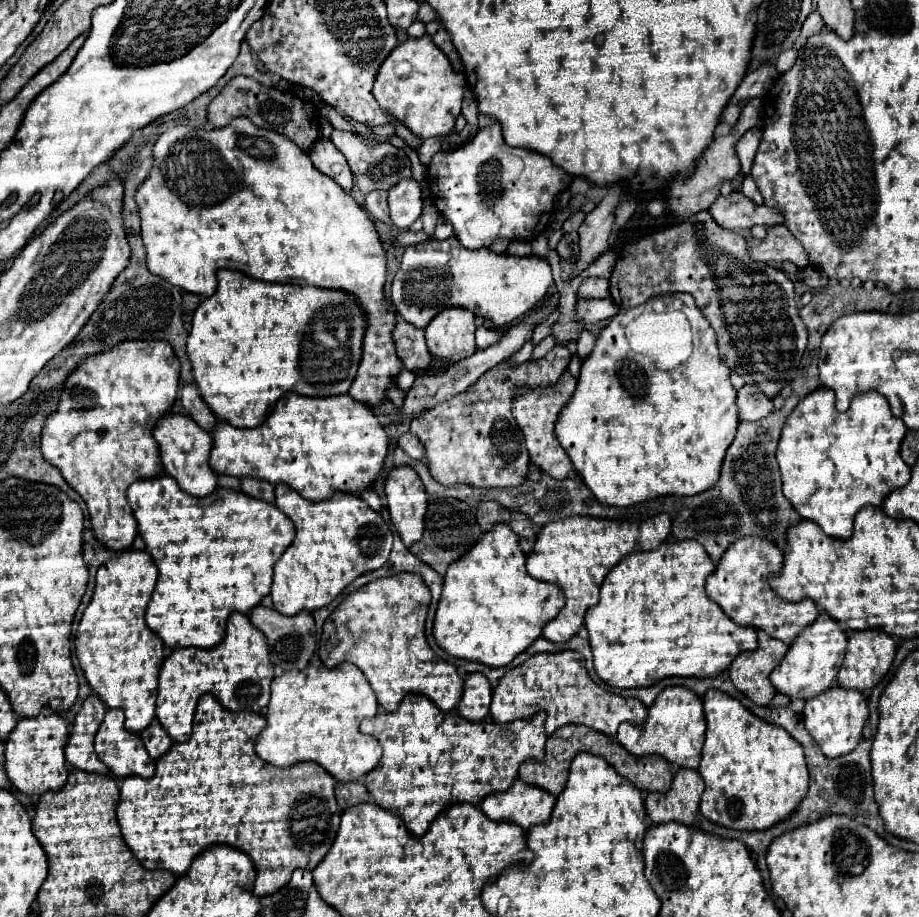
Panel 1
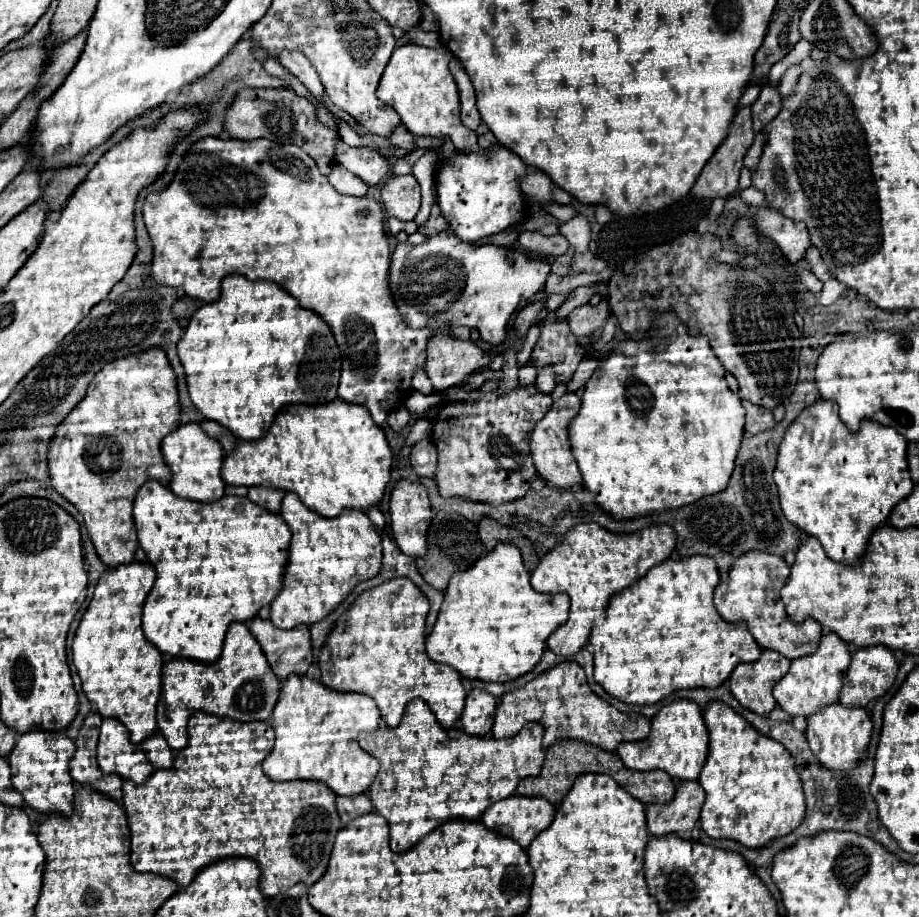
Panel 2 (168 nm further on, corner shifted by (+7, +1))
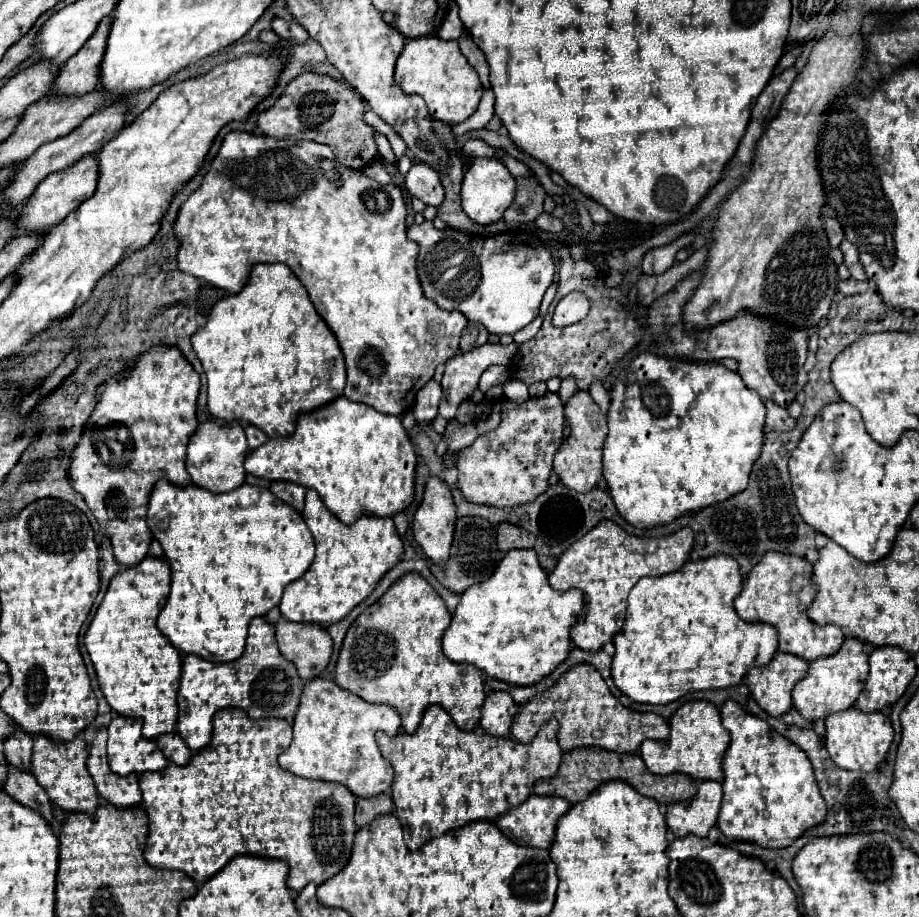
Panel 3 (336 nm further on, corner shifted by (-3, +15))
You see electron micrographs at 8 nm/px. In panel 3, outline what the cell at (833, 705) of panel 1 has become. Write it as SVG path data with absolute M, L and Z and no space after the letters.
M849 708L847 712L839 712L825 720L825 748L831 760L845 770L857 772L875 772L879 764L885 760L889 746L893 742L893 726L891 720L883 712L859 712L857 708Z

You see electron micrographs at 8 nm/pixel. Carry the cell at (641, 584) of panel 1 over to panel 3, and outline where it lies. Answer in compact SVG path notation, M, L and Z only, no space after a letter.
M713 556L713 560L687 562L679 572L665 574L661 578L641 578L635 584L635 588L631 590L631 594L629 594L629 606L627 606L623 630L613 640L613 644L617 648L617 654L615 654L613 666L611 666L611 676L613 676L615 686L625 696L629 696L633 702L639 702L639 704L669 704L669 702L675 702L675 700L683 698L687 692L711 690L711 688L719 690L719 688L739 686L749 668L753 668L753 666L767 666L771 662L771 658L777 654L777 630L771 624L751 624L751 622L745 622L745 620L741 620L737 616L737 612L733 608L733 600L739 596L741 588L743 588L743 576L739 572L739 564L735 564L735 560L731 560L729 556Z

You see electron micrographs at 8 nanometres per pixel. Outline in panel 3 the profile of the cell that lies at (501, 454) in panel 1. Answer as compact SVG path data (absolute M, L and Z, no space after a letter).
M559 394L529 398L521 406L503 406L501 424L457 454L459 490L473 504L511 508L533 502L549 486L553 456L563 442L563 404Z

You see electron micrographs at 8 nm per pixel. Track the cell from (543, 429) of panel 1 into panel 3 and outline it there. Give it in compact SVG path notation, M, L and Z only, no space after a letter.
M577 392L571 396L571 400L565 406L565 418L569 420L571 434L569 438L561 444L559 452L555 454L553 460L553 470L559 476L561 484L575 490L575 492L589 492L593 490L599 480L603 478L603 444L607 438L607 416L599 410L591 394L587 392Z

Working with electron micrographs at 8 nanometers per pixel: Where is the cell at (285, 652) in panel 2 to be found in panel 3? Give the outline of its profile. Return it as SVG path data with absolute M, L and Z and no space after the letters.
M281 618L275 630L283 656L295 664L303 680L323 674L333 652L333 640L325 628L303 628L303 624L291 624Z

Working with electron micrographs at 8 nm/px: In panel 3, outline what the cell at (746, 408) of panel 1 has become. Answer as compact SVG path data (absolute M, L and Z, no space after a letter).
M765 404L767 406L767 420L765 430L769 432L789 432L795 428L795 420L789 416L785 408L779 408L777 404Z

